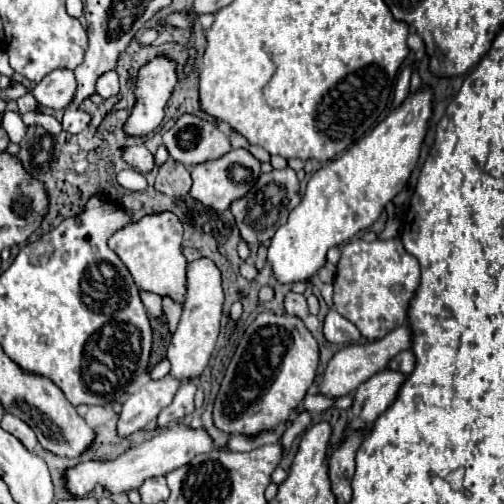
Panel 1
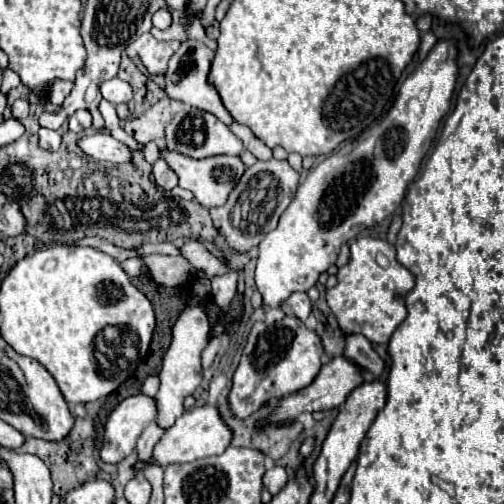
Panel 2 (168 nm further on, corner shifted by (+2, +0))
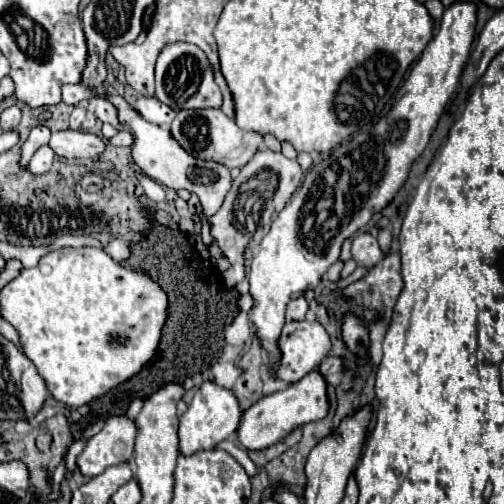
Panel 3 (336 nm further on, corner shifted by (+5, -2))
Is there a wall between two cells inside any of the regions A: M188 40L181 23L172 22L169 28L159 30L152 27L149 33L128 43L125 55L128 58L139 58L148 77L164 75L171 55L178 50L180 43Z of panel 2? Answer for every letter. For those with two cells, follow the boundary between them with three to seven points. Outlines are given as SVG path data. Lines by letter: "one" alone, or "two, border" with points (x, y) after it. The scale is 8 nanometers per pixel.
A: two, border (149, 33), (157, 39), (164, 39), (166, 41), (177, 39), (180, 42)

